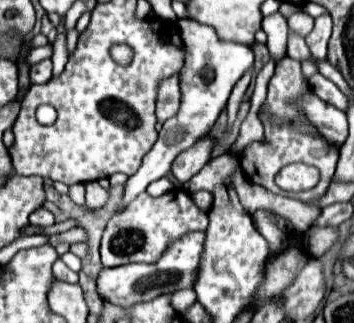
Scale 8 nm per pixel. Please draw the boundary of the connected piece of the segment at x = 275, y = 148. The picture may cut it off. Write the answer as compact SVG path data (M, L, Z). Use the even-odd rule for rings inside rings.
M265 122L265 140L263 142L253 142L245 148L245 152L239 156L241 160L241 166L245 170L245 176L255 182L255 184L261 184L265 188L269 188L271 192L275 194L281 194L281 196L291 196L291 198L297 198L301 202L313 202L317 198L321 198L327 188L329 188L329 182L331 182L331 176L335 172L335 166L337 166L337 146L333 144L327 144L325 140L319 140L319 138L313 138L313 136L307 136L307 134L301 134L297 130L293 130L291 126L273 126L269 122ZM291 162L303 162L303 164L311 164L315 168L319 168L321 172L321 180L315 188L311 190L305 190L305 192L285 192L281 190L277 184L275 184L275 174L291 164Z

